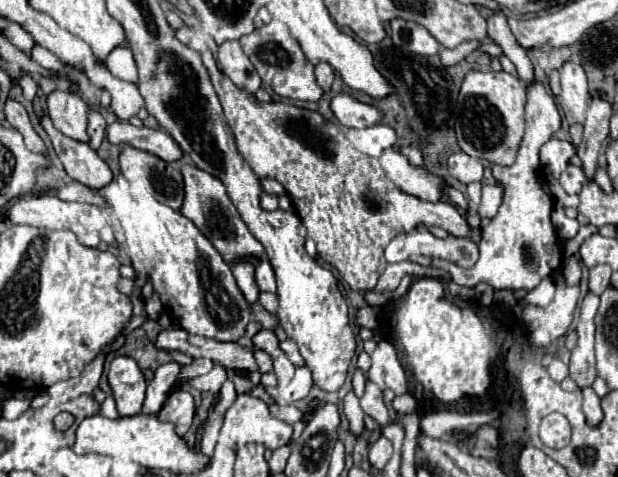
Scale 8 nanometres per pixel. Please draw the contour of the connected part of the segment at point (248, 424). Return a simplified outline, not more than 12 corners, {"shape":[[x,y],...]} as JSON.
{"shape":[[251,394],[225,414],[223,432],[237,444],[277,450],[293,426],[273,418]]}

